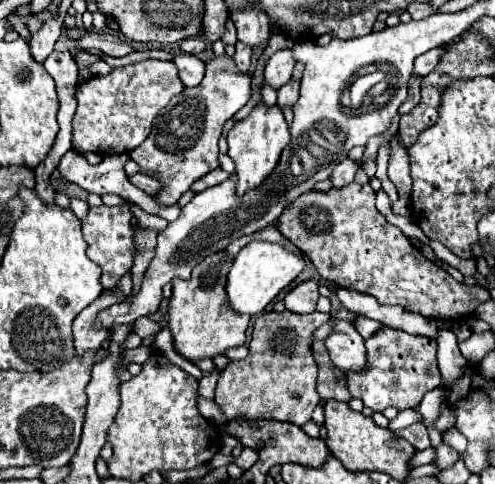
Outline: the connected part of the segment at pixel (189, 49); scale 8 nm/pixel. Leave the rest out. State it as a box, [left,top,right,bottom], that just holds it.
[180,38,206,54]

